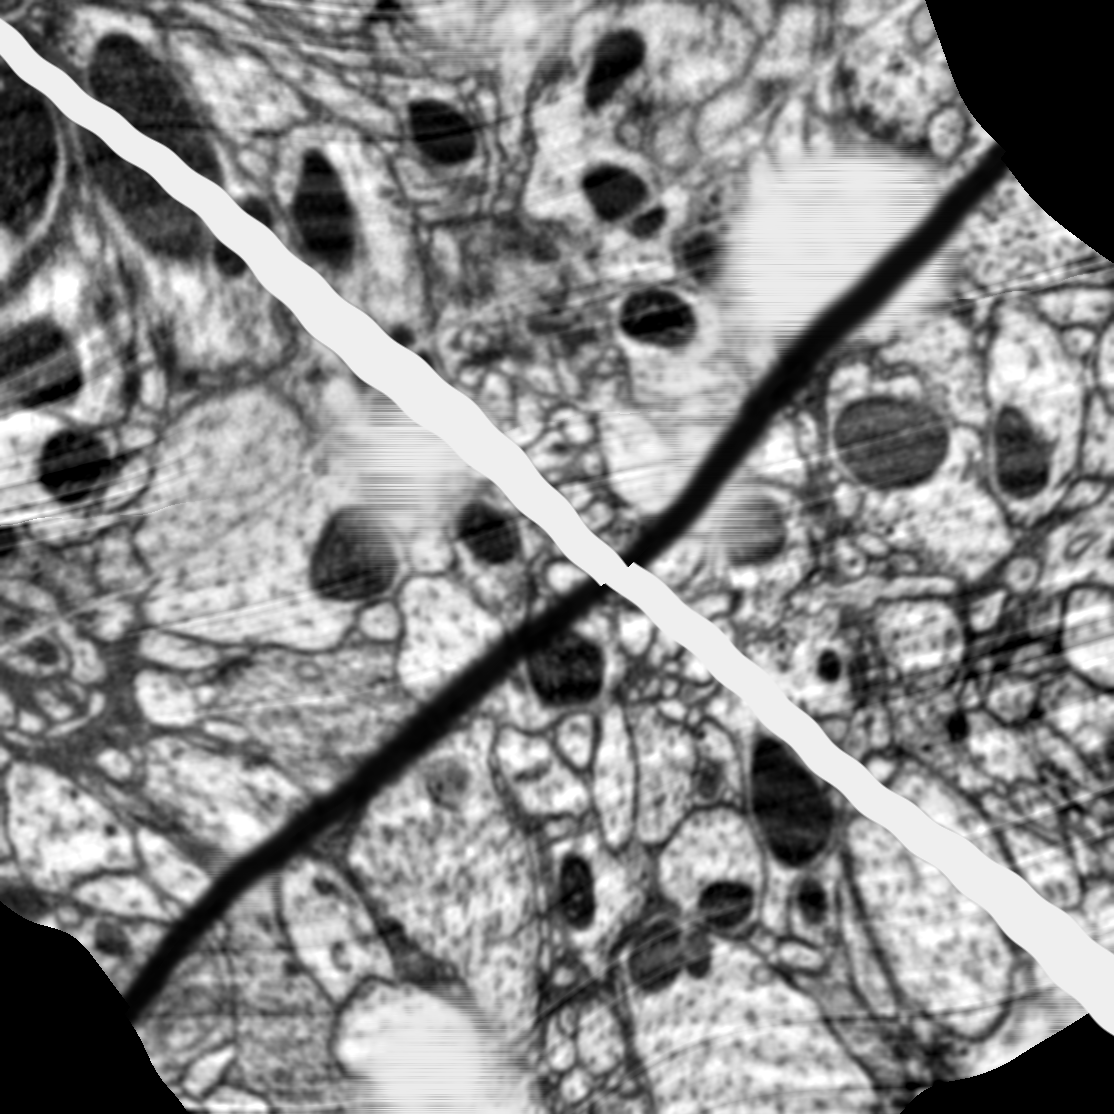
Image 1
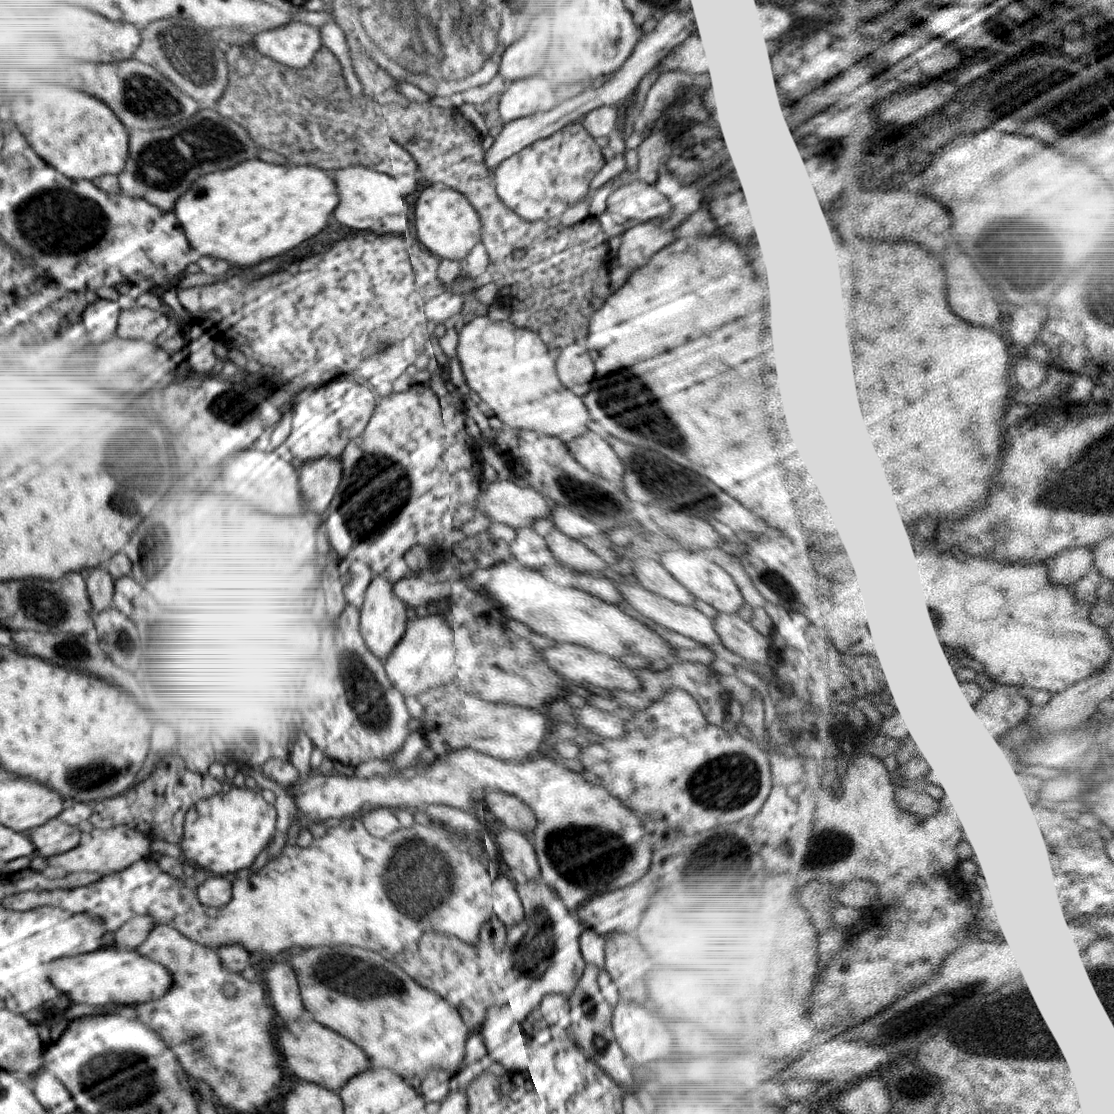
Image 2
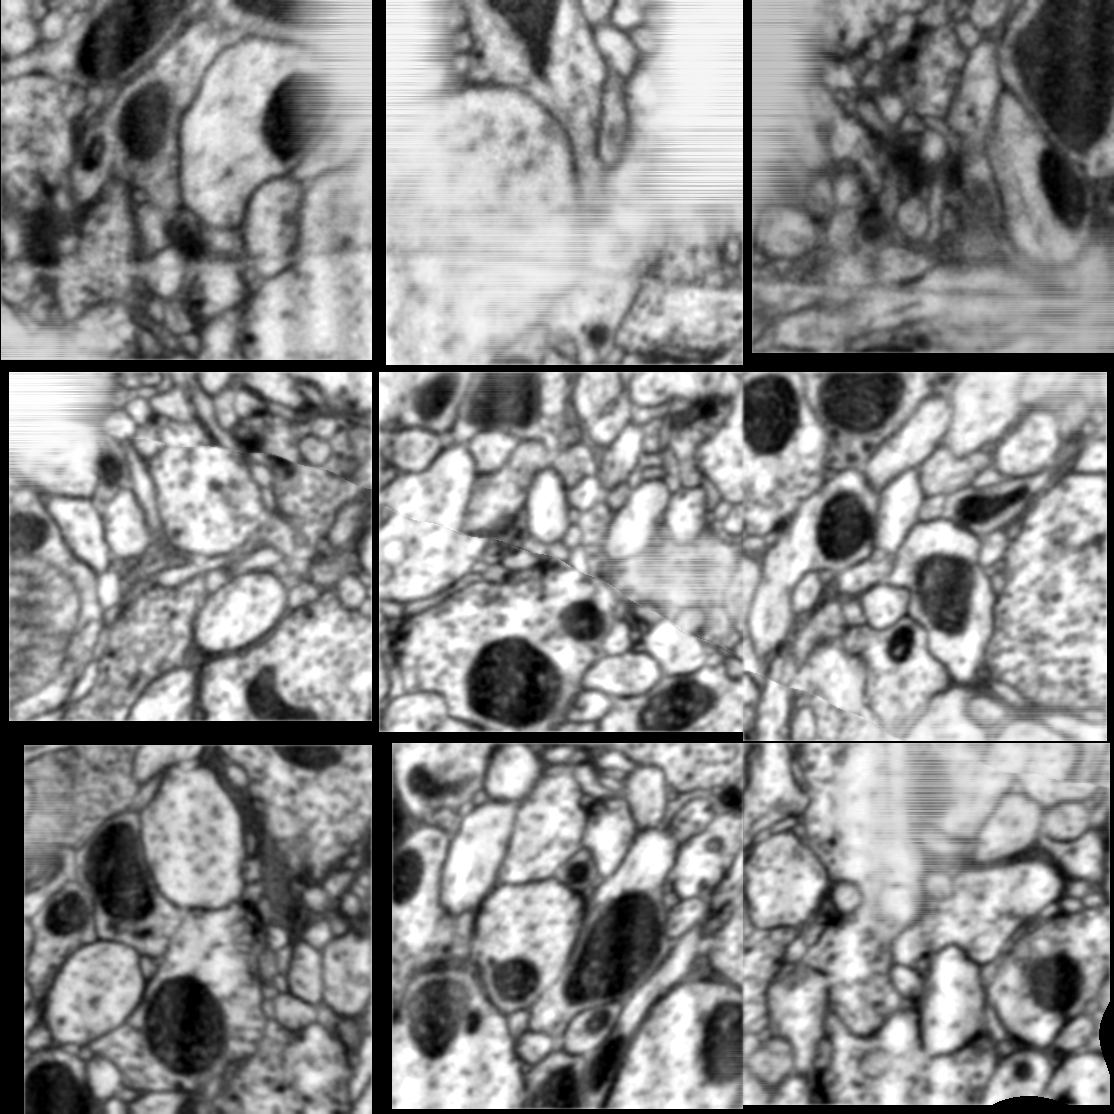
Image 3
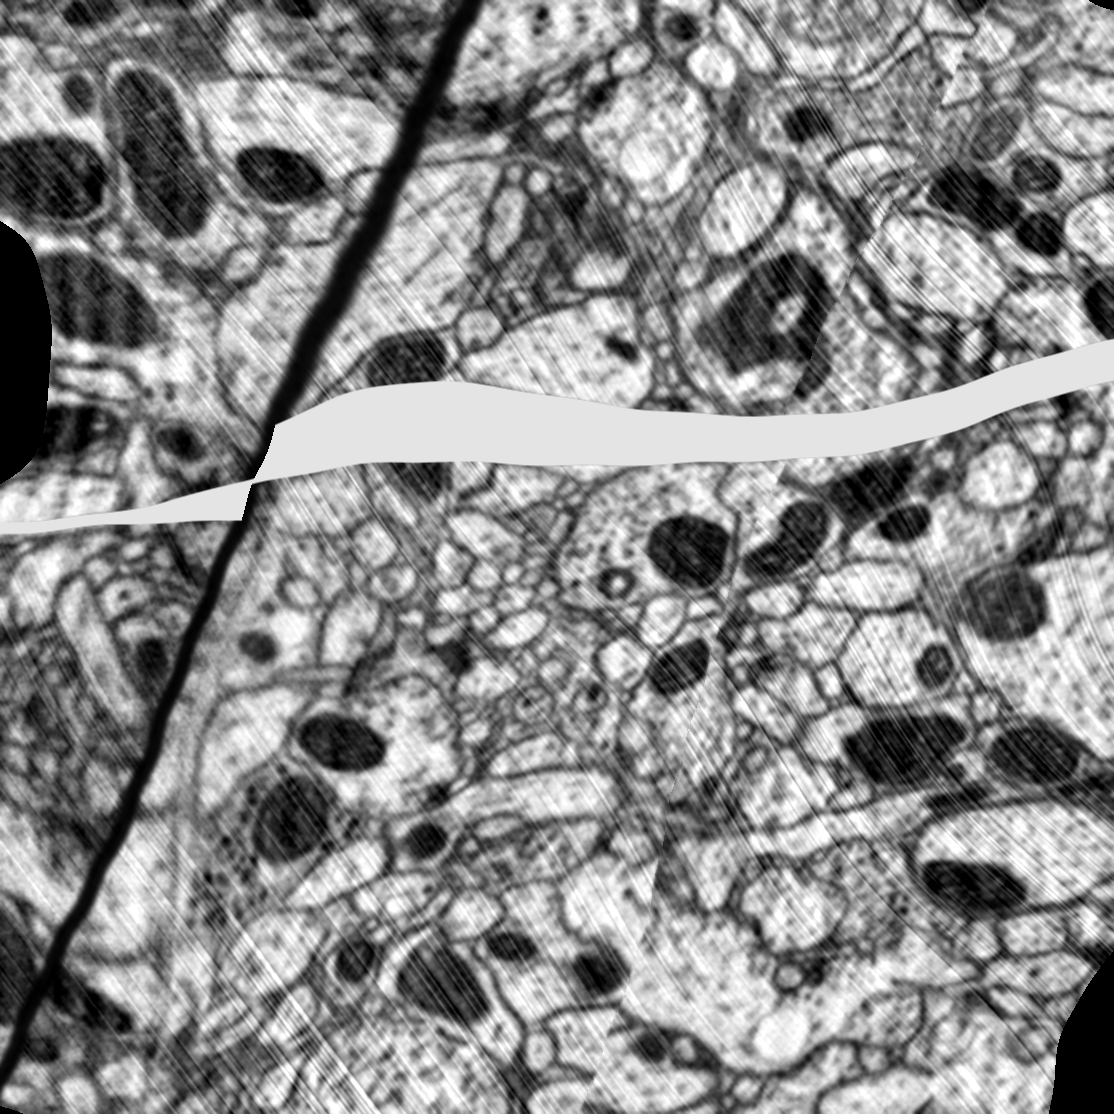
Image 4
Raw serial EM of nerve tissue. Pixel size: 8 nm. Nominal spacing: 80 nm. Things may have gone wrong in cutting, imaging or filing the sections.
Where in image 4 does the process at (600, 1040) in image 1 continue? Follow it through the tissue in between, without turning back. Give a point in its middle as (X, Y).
(995, 475)

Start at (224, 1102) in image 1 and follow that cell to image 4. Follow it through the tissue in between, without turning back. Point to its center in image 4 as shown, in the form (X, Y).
(953, 56)

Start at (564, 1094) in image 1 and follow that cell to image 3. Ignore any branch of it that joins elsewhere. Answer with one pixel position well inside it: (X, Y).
(293, 1012)

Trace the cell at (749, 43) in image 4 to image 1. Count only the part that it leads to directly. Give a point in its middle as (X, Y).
(117, 894)

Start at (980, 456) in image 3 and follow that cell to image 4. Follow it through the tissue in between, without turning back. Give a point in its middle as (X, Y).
(343, 923)

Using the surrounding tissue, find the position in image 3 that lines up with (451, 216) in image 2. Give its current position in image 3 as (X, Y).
(239, 602)

